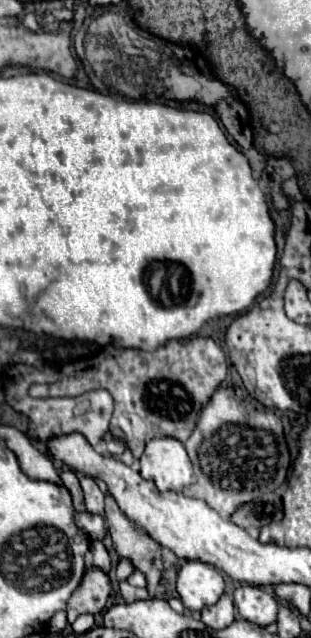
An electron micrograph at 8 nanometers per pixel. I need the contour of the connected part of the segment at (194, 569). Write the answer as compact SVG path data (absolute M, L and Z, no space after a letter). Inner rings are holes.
M188 561L178 571L176 589L188 611L202 611L220 599L224 593L224 579L212 565Z

